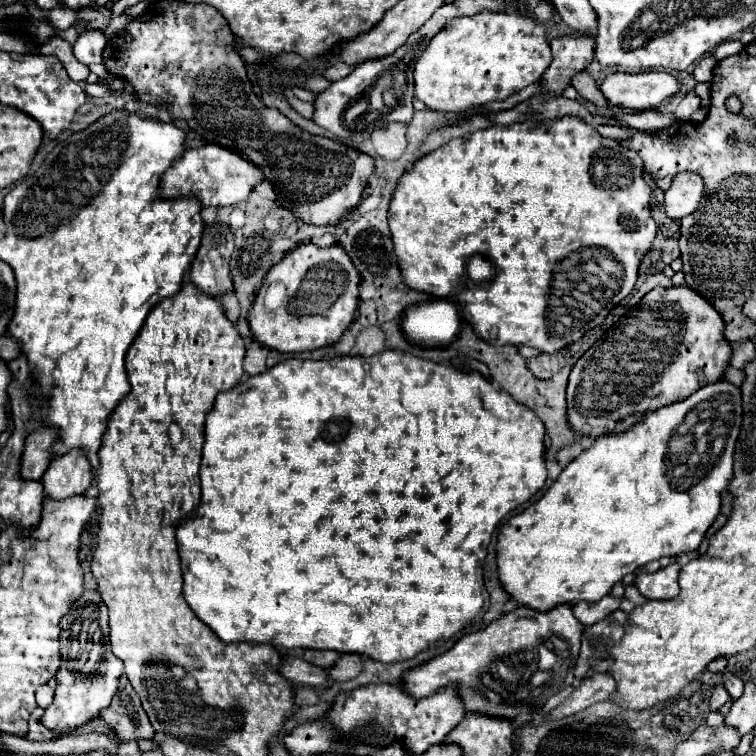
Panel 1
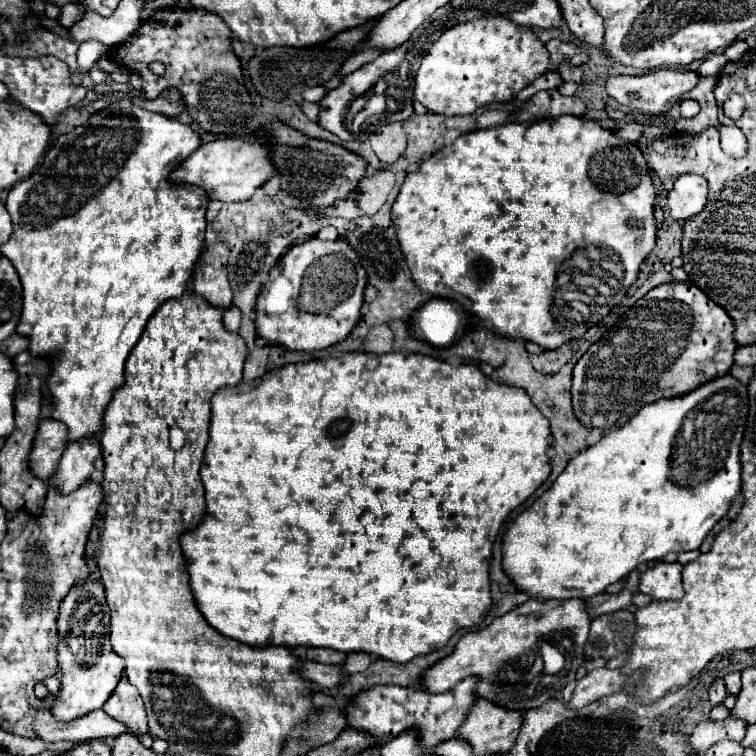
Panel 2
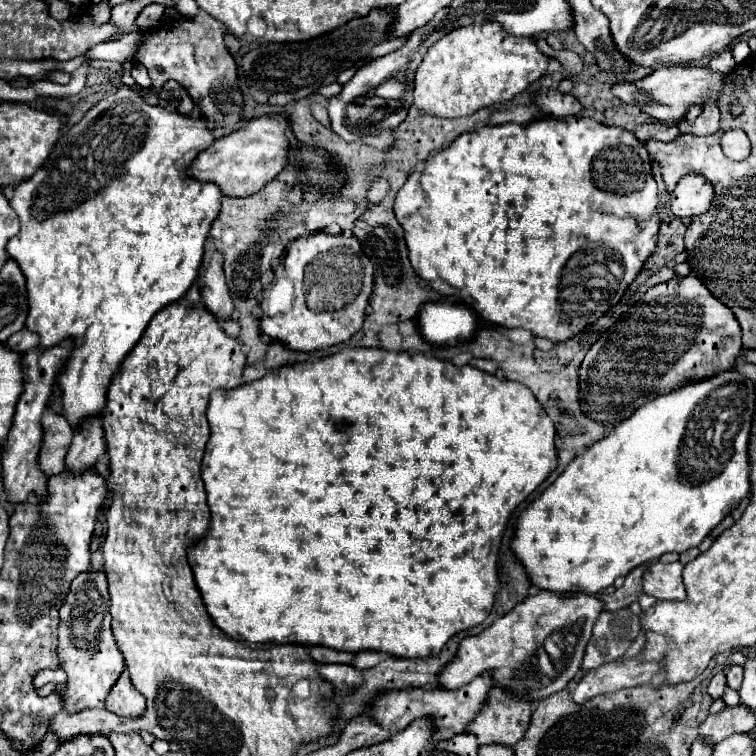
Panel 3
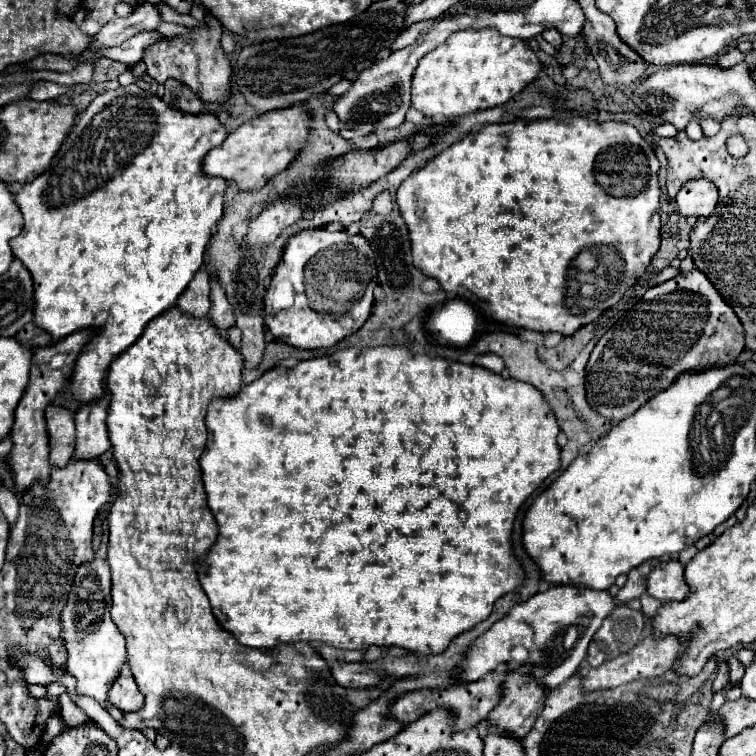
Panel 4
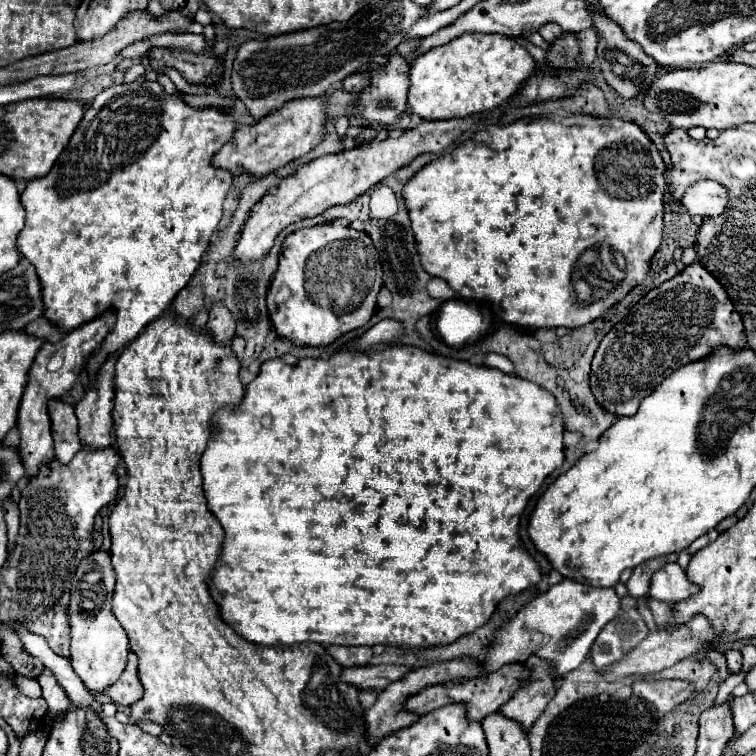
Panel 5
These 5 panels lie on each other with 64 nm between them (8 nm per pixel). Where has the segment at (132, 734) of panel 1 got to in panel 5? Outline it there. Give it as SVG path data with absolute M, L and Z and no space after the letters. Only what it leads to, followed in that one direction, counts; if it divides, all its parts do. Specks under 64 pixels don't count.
M128 654L128 664L120 676L120 680L112 686L108 686L106 696L114 702L114 704L122 704L122 706L132 706L134 702L138 702L142 698L142 688L140 688L140 678L136 678L136 656Z

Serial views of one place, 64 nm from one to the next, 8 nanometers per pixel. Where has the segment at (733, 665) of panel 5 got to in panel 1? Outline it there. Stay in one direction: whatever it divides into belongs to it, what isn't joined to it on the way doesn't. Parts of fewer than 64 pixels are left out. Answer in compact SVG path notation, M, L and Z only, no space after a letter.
M730 676L730 678L726 678L724 688L730 692L732 700L736 700L736 698L738 698L738 696L744 692L744 682L742 682L738 676Z

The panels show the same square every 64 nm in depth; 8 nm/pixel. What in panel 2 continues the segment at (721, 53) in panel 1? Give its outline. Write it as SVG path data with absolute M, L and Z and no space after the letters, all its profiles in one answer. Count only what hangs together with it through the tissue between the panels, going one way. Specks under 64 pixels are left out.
M736 40L732 46L728 46L728 48L724 48L724 56L728 58L728 60L740 60L742 56L744 56L744 52L748 50L748 44L744 42L744 40Z

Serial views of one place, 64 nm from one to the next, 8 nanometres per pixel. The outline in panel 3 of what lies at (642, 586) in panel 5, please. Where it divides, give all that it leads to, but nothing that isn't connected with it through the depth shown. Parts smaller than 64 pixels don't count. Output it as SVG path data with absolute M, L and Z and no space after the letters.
M646 564L634 568L634 570L626 576L624 584L622 584L614 594L604 594L604 592L598 594L600 602L604 604L604 610L614 612L614 610L620 610L620 608L628 608L632 602L636 602L638 596L642 594L642 574L644 574L646 568L648 568Z

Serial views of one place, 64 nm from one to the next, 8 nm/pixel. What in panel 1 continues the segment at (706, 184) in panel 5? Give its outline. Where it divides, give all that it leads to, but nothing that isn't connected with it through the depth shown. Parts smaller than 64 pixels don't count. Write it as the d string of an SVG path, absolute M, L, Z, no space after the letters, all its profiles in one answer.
M680 172L672 178L670 188L664 192L664 210L672 220L680 220L696 210L696 204L702 200L704 184L700 176L692 172Z

